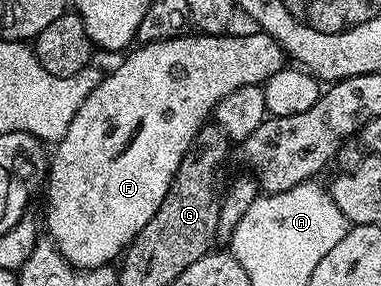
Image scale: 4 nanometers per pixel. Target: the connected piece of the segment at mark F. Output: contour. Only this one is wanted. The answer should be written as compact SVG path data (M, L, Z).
M190 32L181 38L138 45L125 56L110 74L102 77L95 92L83 100L75 120L67 124L67 132L55 143L57 151L52 151L47 166L43 226L59 253L81 270L116 263L135 236L143 232L147 220L159 212L179 160L183 160L202 126L210 121L223 96L231 96L235 88L261 86L287 66L284 48L264 32L251 36Z

